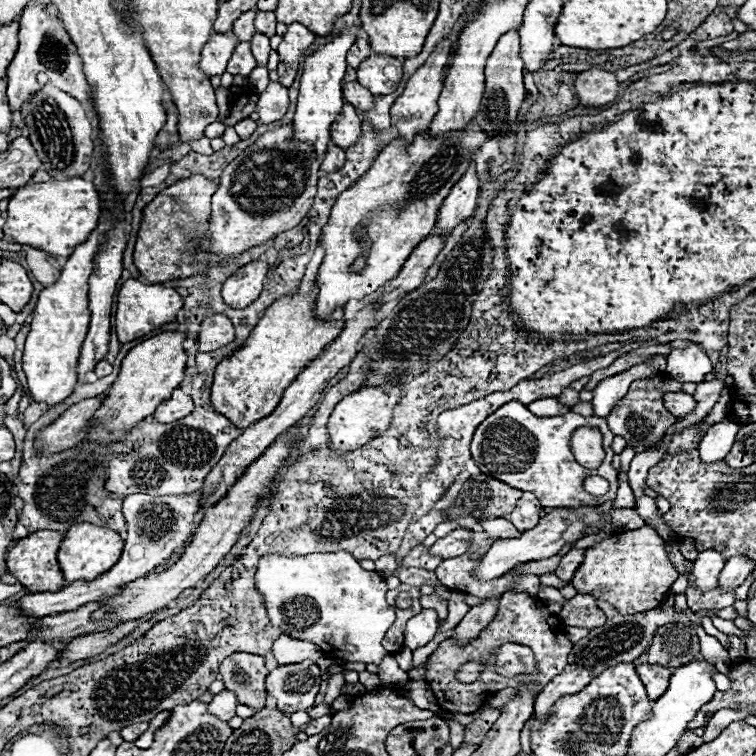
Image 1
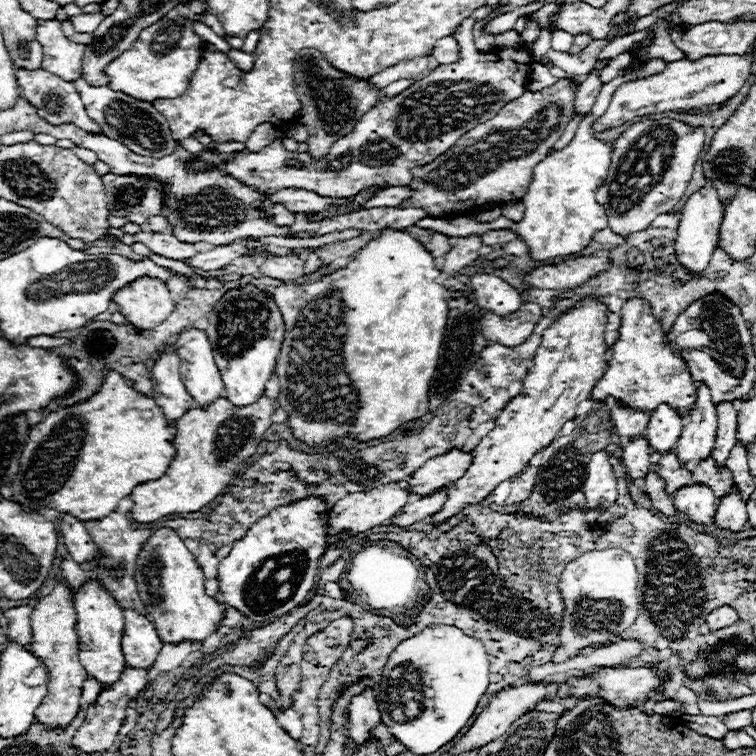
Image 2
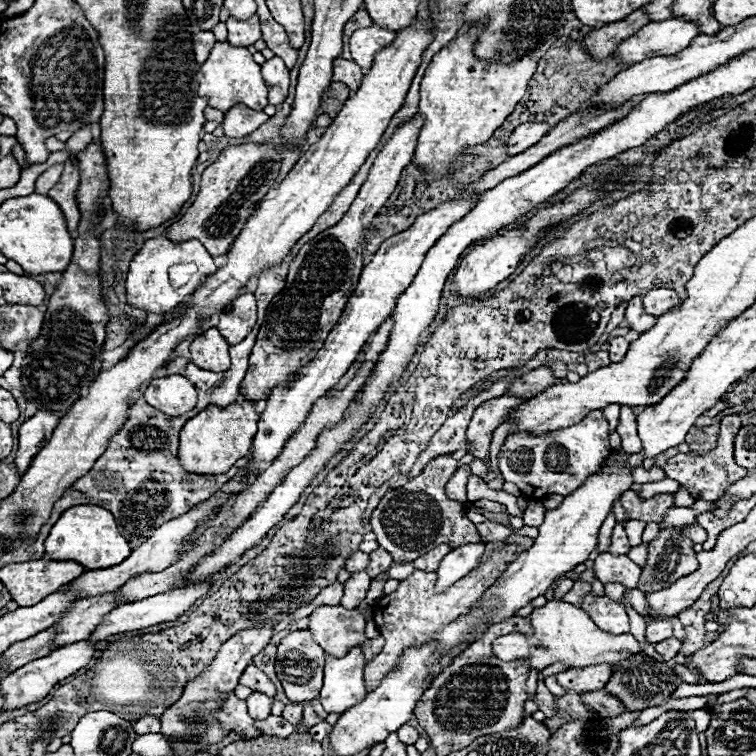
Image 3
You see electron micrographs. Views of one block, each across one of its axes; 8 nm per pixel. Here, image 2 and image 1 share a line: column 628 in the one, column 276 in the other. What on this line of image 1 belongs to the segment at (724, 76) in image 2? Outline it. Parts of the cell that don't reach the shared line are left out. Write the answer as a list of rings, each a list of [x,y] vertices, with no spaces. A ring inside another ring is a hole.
[[[270,82],[258,100],[256,110],[260,114],[258,122],[262,124],[276,122],[286,114],[286,108],[288,108],[288,88],[282,86],[280,82]]]

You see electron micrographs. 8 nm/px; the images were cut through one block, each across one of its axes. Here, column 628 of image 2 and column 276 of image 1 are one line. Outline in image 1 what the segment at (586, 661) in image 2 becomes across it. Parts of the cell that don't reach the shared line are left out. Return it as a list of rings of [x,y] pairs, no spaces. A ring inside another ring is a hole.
[[[282,634],[274,642],[272,652],[274,652],[278,664],[298,664],[300,660],[316,662],[320,656],[324,656],[324,652],[320,652],[320,648],[316,648],[316,644],[312,644],[308,640],[292,638],[288,634]]]

